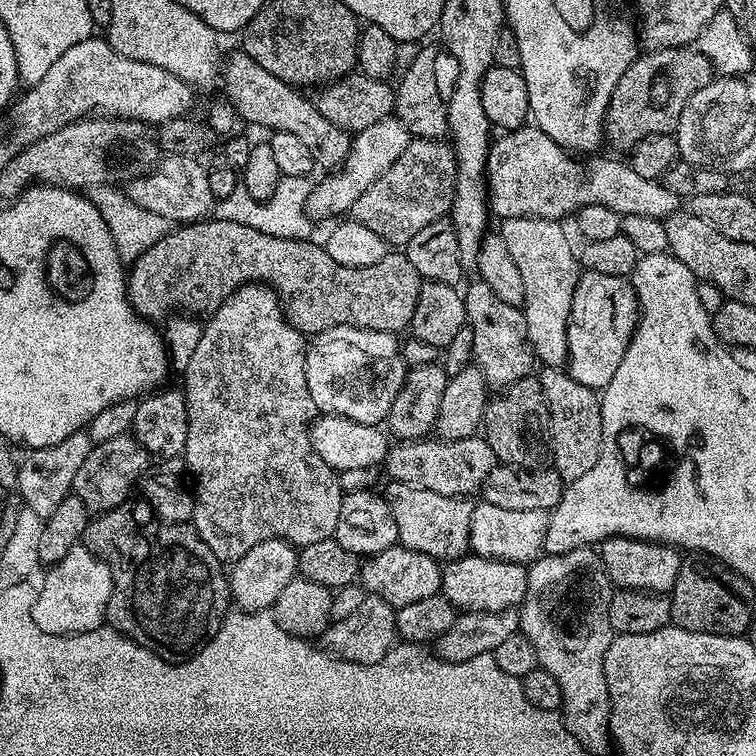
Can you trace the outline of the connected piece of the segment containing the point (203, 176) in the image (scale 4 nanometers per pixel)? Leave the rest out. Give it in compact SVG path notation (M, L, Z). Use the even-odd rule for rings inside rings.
M165 155L155 170L127 181L128 197L138 202L138 206L154 214L162 214L162 218L169 222L203 220L213 211L214 198L210 194L209 169L203 168L200 163L194 156Z

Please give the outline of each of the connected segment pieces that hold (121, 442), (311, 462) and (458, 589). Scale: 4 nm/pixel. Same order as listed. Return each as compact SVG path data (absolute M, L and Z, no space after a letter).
M125 434L118 438L109 438L107 442L92 445L90 454L86 454L86 462L82 462L82 466L78 466L78 474L74 474L72 492L82 498L89 513L109 512L133 495L132 487L138 484L149 468L148 451L136 441L135 436Z
M259 282L243 284L238 290L234 290L234 294L224 299L222 306L218 306L207 320L203 325L202 338L198 338L198 346L194 349L193 357L190 358L190 366L182 370L184 376L182 391L188 403L188 433L182 459L196 498L190 521L192 527L200 535L202 542L206 542L210 550L214 550L214 554L221 562L238 561L242 558L242 554L246 554L246 550L254 550L258 542L267 540L287 540L289 544L301 549L310 546L310 542L333 539L338 526L338 514L342 510L342 502L346 494L342 490L336 469L322 462L322 458L318 458L318 454L312 448L310 429L312 421L318 415L318 409L314 406L314 398L310 398L310 390L306 386L308 344L305 333L298 331L288 321L284 314L284 306L280 303L275 290Z
M465 554L457 560L447 561L443 565L443 570L440 592L461 613L501 612L507 608L516 608L526 594L528 568L523 564Z

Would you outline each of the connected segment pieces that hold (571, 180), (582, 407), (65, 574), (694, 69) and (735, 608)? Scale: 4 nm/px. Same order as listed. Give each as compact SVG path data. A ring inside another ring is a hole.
M525 126L523 128L514 128L505 131L497 135L495 139L491 141L488 150L488 170L486 173L486 183L488 186L488 207L493 217L500 216L501 221L509 220L510 218L518 218L519 216L537 216L538 218L546 218L547 220L559 220L563 221L564 216L571 217L573 214L585 208L588 204L601 204L602 206L610 206L610 210L614 210L619 213L620 216L626 217L630 214L646 214L646 218L654 218L655 220L663 220L664 217L674 214L682 204L681 197L674 194L674 190L667 188L664 183L660 180L651 180L650 178L641 178L638 173L633 170L631 163L625 162L624 164L620 160L596 160L600 158L592 158L588 165L583 168L579 164L577 157L573 153L569 152L568 149L563 148L554 140L550 138L550 134L546 134L540 128L535 126Z
M541 367L538 379L548 407L548 446L550 464L566 482L582 478L589 464L598 462L602 450L602 410L597 389L574 382L563 367Z
M77 546L57 564L47 569L44 581L39 581L36 601L32 604L34 622L46 634L73 636L101 627L108 614L112 593L112 575L108 563L99 560L88 548Z
M699 47L663 48L657 52L645 51L618 78L610 106L604 115L604 140L618 151L627 153L647 136L675 133L682 106L702 86L714 79L714 69Z
M688 554L681 559L678 582L670 593L672 624L691 632L744 636L752 624L752 596L754 589L721 560L703 554Z

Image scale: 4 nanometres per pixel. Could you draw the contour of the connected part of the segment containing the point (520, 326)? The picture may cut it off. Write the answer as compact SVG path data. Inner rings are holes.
M473 280L473 284L469 283L462 292L467 323L470 330L474 330L472 359L475 367L482 370L489 389L503 390L533 371L534 357L526 334L524 313L517 305L502 302L502 298L498 298L498 294L494 294L494 290L490 290L490 286L486 286L484 280Z

